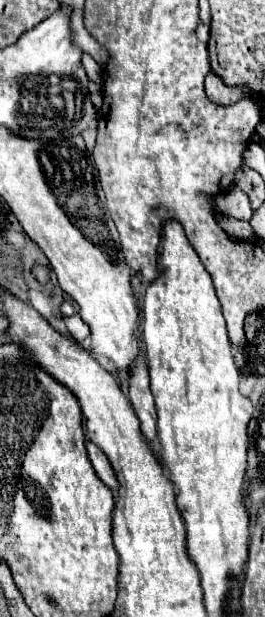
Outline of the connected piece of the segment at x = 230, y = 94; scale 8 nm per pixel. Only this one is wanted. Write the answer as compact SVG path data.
M209 74L205 78L205 90L207 90L207 98L215 104L223 104L229 106L233 102L239 102L243 98L249 98L249 90L247 88L229 88L225 86L215 74Z

